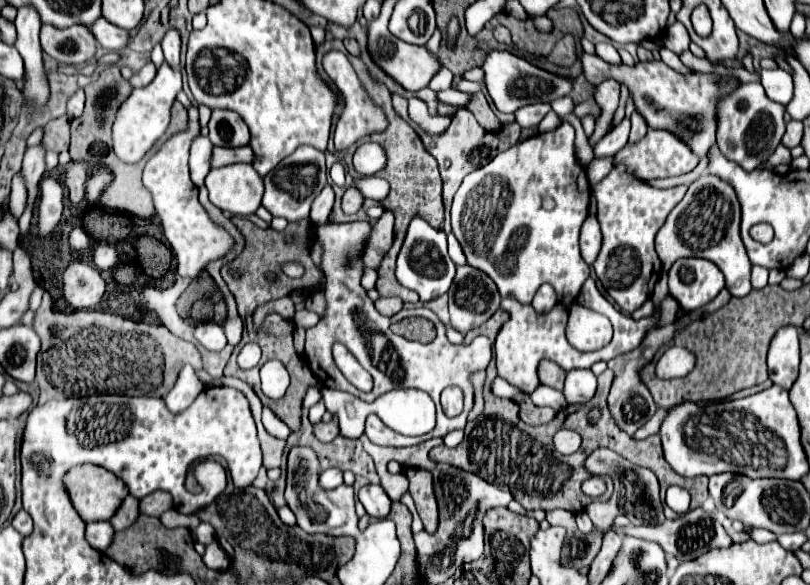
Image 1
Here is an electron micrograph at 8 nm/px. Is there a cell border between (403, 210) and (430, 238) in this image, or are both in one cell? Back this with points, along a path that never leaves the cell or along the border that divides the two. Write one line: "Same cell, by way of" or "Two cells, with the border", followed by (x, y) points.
Two cells, with the border (401, 284), (395, 277), (396, 260), (403, 246), (411, 219), (416, 214), (419, 214), (427, 220), (431, 227), (441, 228)

